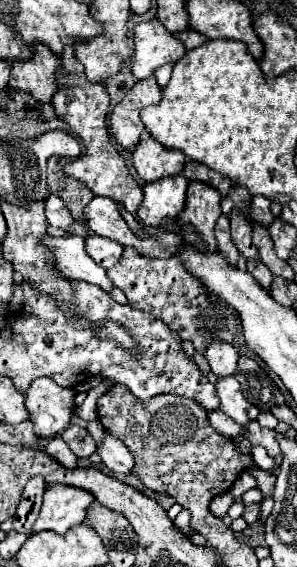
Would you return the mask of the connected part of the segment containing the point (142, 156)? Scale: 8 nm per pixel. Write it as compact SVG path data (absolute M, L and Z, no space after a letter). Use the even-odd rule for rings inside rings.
M144 136L132 152L134 168L144 182L158 182L168 176L178 176L184 170L186 156L180 150L164 150L152 136Z

